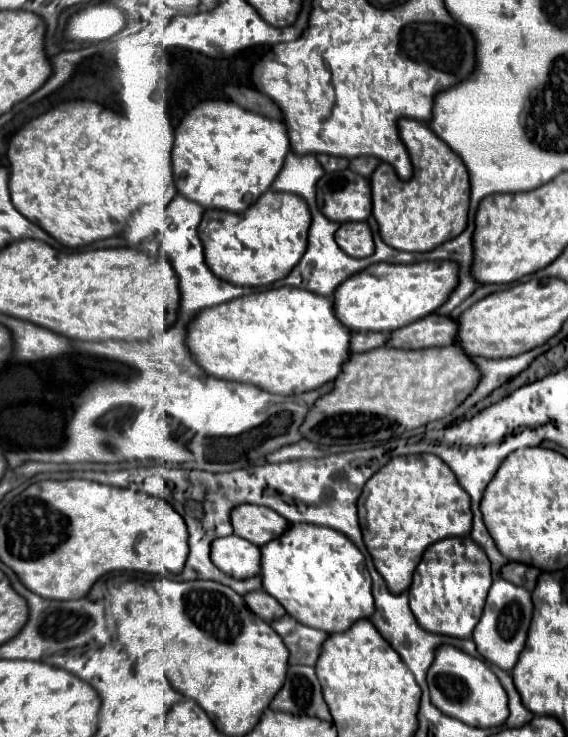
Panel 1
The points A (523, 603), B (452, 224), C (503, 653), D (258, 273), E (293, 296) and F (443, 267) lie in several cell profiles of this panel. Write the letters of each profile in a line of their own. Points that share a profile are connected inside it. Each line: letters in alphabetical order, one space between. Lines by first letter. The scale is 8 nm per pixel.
A C
B
D
E
F

